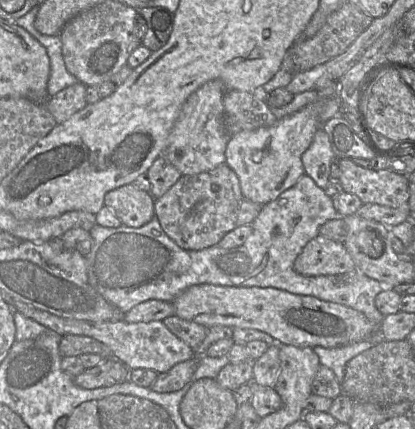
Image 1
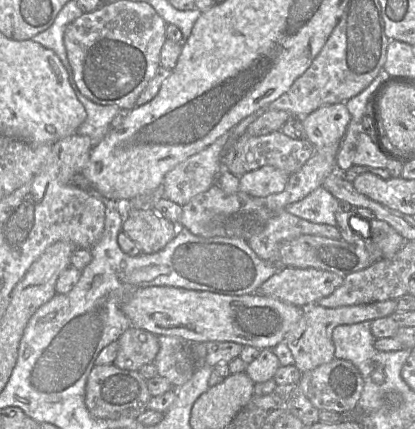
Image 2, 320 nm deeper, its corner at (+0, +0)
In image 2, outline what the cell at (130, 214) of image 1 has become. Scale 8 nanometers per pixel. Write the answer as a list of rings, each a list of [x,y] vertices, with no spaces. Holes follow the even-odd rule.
[[[154,209],[124,213],[122,230],[144,254],[160,251],[176,236],[176,224]]]

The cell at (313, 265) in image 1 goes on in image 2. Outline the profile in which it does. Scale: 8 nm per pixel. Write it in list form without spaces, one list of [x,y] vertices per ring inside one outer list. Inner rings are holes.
[[[281,267],[256,292],[306,308],[332,294],[344,277],[315,268]]]

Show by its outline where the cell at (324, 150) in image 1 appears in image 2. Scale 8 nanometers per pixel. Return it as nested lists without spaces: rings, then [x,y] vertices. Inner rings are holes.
[[[336,103],[319,107],[303,117],[302,122],[307,139],[318,150],[340,144],[350,120],[345,103]]]

